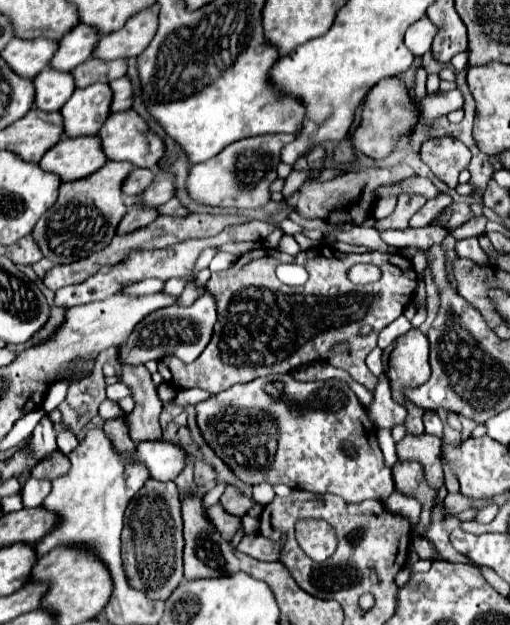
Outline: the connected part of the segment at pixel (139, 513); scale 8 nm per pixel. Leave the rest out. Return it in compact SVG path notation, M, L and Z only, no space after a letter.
M150 479L128 503L122 529L122 561L128 581L146 593L150 599L168 599L182 581L182 515L180 497L174 483L160 483Z

